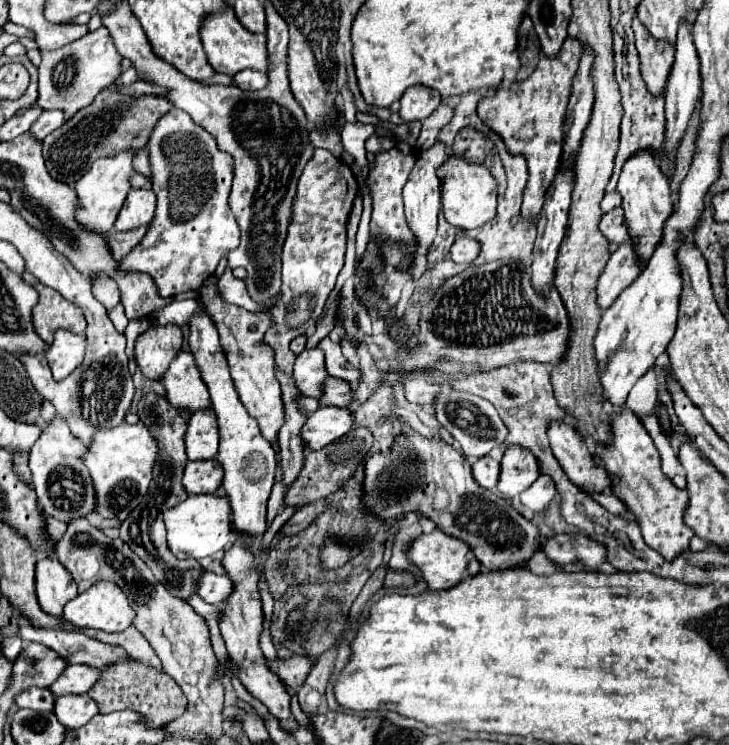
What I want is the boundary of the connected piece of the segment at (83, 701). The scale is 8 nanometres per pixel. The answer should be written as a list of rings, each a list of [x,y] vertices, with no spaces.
[[[88,694],[60,696],[54,706],[54,714],[66,728],[82,728],[98,714],[98,702]]]

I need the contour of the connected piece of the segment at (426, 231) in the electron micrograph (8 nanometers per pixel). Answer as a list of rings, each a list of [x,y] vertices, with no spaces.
[[[436,140],[436,144],[428,150],[422,150],[416,160],[416,168],[410,172],[410,178],[404,186],[404,208],[406,208],[406,220],[410,228],[416,234],[418,240],[418,254],[426,254],[434,236],[436,236],[436,216],[440,212],[440,196],[442,196],[442,186],[438,184],[438,164],[450,156],[446,152],[446,144],[442,140]]]

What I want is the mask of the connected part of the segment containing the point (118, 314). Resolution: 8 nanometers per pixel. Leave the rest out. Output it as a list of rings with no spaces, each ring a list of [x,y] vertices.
[[[118,304],[114,310],[110,310],[110,312],[108,312],[108,316],[110,316],[112,324],[114,324],[120,332],[124,332],[124,330],[126,330],[126,326],[128,326],[128,318],[126,318],[126,314],[124,314],[122,304]]]

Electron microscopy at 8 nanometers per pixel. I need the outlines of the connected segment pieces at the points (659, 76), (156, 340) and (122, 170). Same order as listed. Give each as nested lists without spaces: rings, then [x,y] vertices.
[[[636,16],[632,28],[636,34],[636,48],[640,54],[642,78],[646,82],[646,88],[652,96],[662,96],[666,90],[670,68],[674,64],[674,46],[670,46],[666,40],[654,40]]]
[[[174,324],[152,326],[136,340],[136,362],[152,382],[162,382],[170,362],[182,352],[182,330]]]
[[[138,150],[134,152],[118,152],[118,156],[106,156],[92,164],[92,168],[76,182],[76,194],[80,198],[80,210],[76,212],[78,222],[96,232],[110,232],[114,226],[114,220],[118,218],[118,212],[130,192],[130,176],[134,174],[132,162]]]

